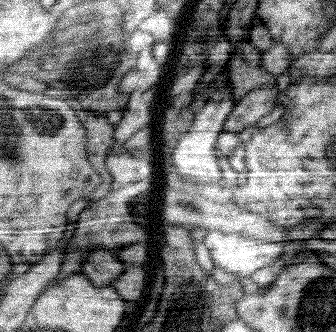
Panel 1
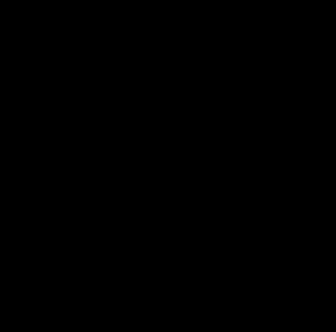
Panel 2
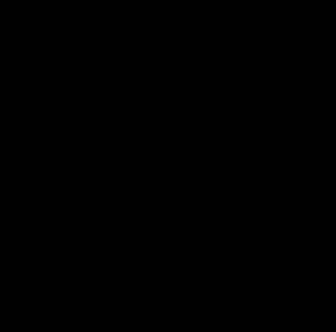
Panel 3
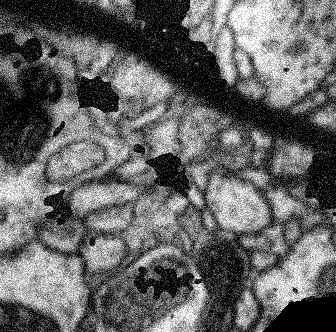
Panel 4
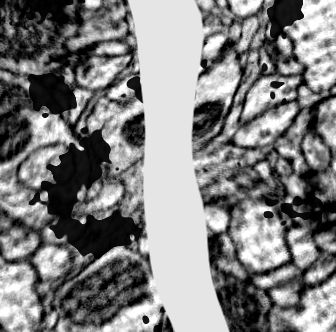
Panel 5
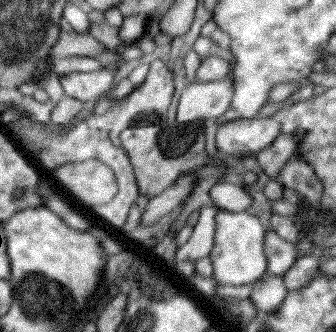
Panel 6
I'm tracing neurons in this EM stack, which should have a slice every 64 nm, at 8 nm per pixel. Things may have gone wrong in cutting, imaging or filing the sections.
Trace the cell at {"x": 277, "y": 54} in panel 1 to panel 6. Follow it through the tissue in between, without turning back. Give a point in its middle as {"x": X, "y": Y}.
{"x": 211, "y": 70}

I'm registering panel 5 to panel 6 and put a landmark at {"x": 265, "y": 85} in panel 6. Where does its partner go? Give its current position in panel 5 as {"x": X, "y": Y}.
{"x": 328, "y": 70}

